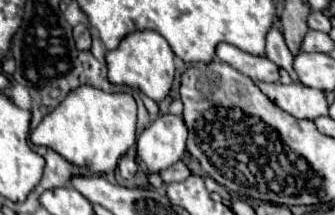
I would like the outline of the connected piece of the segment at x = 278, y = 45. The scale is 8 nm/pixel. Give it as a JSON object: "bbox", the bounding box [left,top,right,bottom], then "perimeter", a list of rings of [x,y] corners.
{"bbox":[266,27,298,83],"perimeter":[[[272,27],[268,37],[266,37],[266,57],[272,63],[276,63],[280,69],[286,69],[290,73],[292,81],[298,83],[298,77],[296,77],[296,71],[294,71],[294,57],[288,51],[288,47],[284,43],[284,37],[282,37],[278,27]]]}

